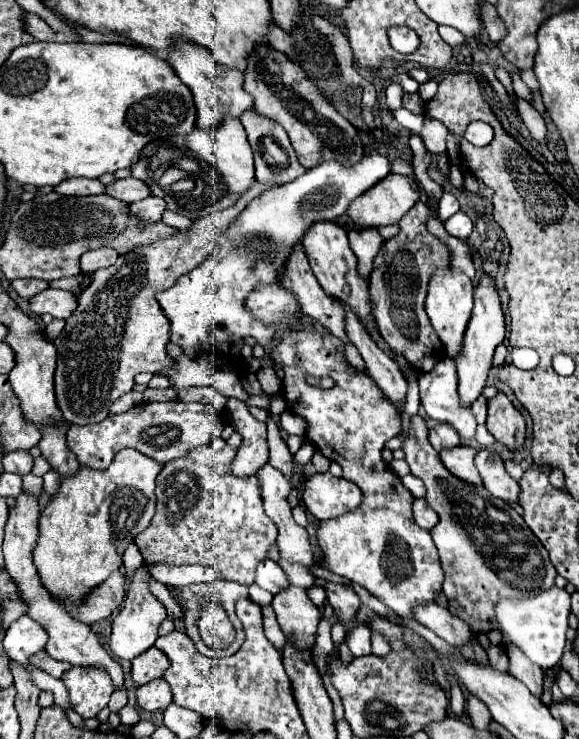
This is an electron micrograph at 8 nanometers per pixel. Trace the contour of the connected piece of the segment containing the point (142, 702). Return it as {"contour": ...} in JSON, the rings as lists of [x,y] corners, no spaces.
{"contour":[[[162,677],[154,679],[146,685],[140,685],[136,691],[136,697],[138,697],[138,705],[144,711],[166,709],[172,703],[172,693],[168,689],[168,683]]]}

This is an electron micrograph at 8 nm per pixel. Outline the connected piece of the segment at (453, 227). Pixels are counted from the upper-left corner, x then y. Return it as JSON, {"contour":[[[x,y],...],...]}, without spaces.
{"contour":[[[458,211],[454,217],[450,217],[446,223],[444,223],[446,231],[452,235],[452,237],[458,237],[458,239],[468,239],[468,235],[472,233],[474,229],[474,223],[470,221],[470,217],[462,211]]]}

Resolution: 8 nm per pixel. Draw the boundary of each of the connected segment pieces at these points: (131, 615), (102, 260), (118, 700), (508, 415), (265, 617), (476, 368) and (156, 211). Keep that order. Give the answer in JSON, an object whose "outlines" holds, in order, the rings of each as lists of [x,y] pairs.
{"outlines":[[[[137,569],[130,573],[130,588],[127,592],[126,601],[124,601],[124,609],[116,615],[116,619],[112,621],[112,635],[110,635],[110,649],[116,657],[132,661],[134,657],[142,655],[146,649],[150,649],[158,637],[158,627],[160,623],[166,619],[166,609],[164,605],[148,591],[148,573],[147,569]]],[[[112,247],[92,249],[92,251],[84,253],[84,257],[80,259],[80,267],[82,267],[84,273],[92,275],[94,271],[98,271],[98,269],[102,269],[102,267],[112,265],[112,263],[116,261],[116,257],[118,257],[118,253],[116,253],[116,249],[112,249]]],[[[125,687],[122,689],[115,690],[110,698],[108,707],[111,712],[118,712],[122,707],[124,707],[128,702],[128,697]]],[[[498,391],[494,399],[488,399],[486,427],[496,437],[498,443],[510,449],[522,449],[526,437],[524,417],[502,391]]],[[[270,605],[262,607],[262,621],[264,621],[264,635],[266,635],[266,639],[268,639],[276,649],[282,649],[284,643],[286,643],[286,635],[282,633],[282,629],[280,629],[280,625],[278,625],[278,621],[276,621]]],[[[484,275],[474,293],[474,309],[472,309],[468,329],[464,333],[464,343],[460,347],[460,353],[454,357],[454,365],[456,365],[456,373],[458,373],[460,407],[470,409],[472,403],[480,397],[480,391],[486,385],[486,377],[492,367],[494,349],[504,341],[504,335],[506,335],[506,327],[504,327],[504,313],[500,307],[500,299],[494,289],[494,281]]],[[[150,195],[150,197],[142,199],[142,201],[132,203],[132,205],[130,205],[130,215],[132,215],[132,217],[138,217],[144,225],[154,225],[156,221],[160,221],[164,209],[166,209],[164,201],[162,201],[160,197]]]]}

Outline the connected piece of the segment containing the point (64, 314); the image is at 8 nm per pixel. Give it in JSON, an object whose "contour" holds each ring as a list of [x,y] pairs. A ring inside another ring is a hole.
{"contour":[[[44,289],[38,295],[34,295],[30,301],[30,311],[34,315],[50,313],[56,319],[68,319],[72,311],[76,309],[76,299],[74,293],[70,291],[60,291],[60,289]]]}

